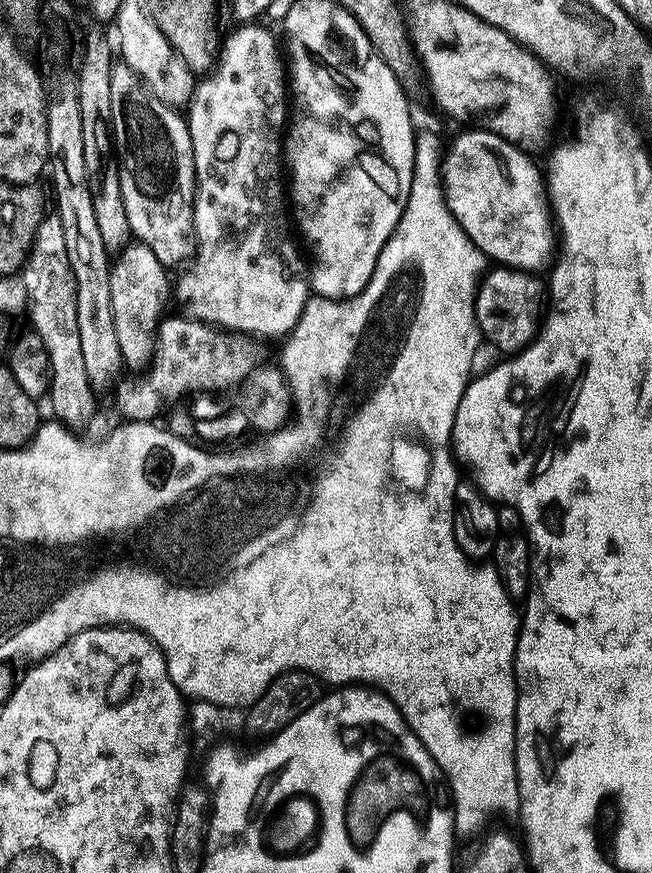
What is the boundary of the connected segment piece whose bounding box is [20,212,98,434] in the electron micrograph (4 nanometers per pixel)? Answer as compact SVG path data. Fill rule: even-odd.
M54 212L45 215L39 224L36 240L20 275L26 290L26 302L30 306L31 329L38 334L47 349L48 402L55 414L53 417L69 431L81 433L80 430L89 426L96 412L98 398L86 376L82 344L78 337L76 283L66 257L65 231L62 230L59 216Z

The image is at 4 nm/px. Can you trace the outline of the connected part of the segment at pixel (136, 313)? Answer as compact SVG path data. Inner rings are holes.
M139 242L129 243L110 264L110 310L114 318L114 334L118 334L118 350L122 350L124 368L143 373L156 353L156 330L165 315L164 303L170 300L169 273L154 258L154 250Z

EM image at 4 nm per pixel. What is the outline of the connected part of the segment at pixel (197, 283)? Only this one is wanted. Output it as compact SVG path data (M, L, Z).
M248 22L243 26L240 26L240 29L237 32L227 33L226 39L223 41L220 55L218 57L218 63L197 83L197 86L194 91L192 91L192 98L188 101L186 105L186 119L188 122L188 129L190 130L190 142L192 143L192 149L194 150L194 170L196 171L196 197L194 198L194 230L196 231L196 250L190 261L190 263L183 269L184 273L180 276L180 281L175 281L174 284L174 300L177 300L181 304L183 315L193 319L201 320L203 324L211 324L221 330L227 330L232 334L247 334L252 338L261 338L260 336L270 336L276 334L280 336L279 338L284 338L291 333L292 327L298 322L298 318L302 314L302 310L306 306L306 302L310 298L310 280L306 275L306 264L300 261L300 252L296 249L296 244L292 241L292 236L288 233L288 224L290 228L290 216L286 211L286 184L280 181L280 172L282 176L282 129L286 124L286 112L284 116L284 96L286 100L286 64L282 59L282 52L276 49L276 40L267 32L264 28L259 28L259 23Z

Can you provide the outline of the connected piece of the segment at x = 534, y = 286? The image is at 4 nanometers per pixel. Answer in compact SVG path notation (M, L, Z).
M496 266L493 269L493 272L485 271L476 290L476 325L487 343L489 340L498 351L504 352L500 354L515 354L536 338L542 323L544 284L539 275L518 268Z

